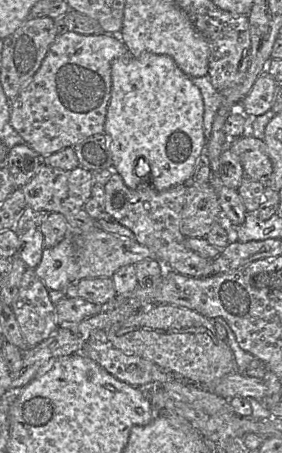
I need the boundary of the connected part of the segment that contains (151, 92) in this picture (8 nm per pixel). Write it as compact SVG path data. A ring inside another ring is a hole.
M153 53L115 59L111 64L111 78L111 97L104 132L109 137L113 167L121 175L126 186L135 189L144 180L149 180L154 189L164 191L179 184L189 184L195 164L205 151L204 102L200 89L177 66L171 56ZM139 158L144 158L150 165L148 177L139 177L136 173Z

